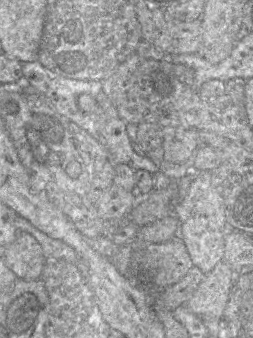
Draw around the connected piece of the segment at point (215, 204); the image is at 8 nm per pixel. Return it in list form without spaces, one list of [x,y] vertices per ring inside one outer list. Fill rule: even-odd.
[[[197,171],[186,197],[175,209],[179,221],[179,236],[185,243],[194,267],[209,274],[223,260],[225,238],[229,233],[225,205],[220,189],[212,184],[210,171]]]

